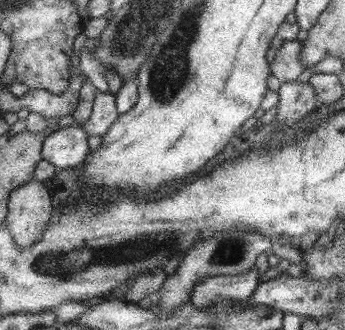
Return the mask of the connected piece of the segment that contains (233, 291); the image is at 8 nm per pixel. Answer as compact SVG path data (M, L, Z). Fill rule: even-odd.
M257 267L235 275L215 275L199 280L195 284L191 303L197 308L208 307L213 301L246 300L255 292L259 285L259 271Z

